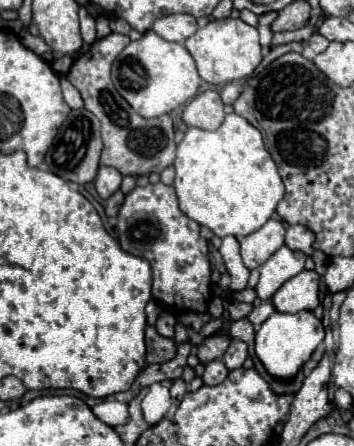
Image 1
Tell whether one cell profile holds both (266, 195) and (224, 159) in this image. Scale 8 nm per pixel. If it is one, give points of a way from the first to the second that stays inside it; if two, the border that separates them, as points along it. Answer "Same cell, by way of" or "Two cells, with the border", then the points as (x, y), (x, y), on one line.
Same cell, by way of (257, 185)

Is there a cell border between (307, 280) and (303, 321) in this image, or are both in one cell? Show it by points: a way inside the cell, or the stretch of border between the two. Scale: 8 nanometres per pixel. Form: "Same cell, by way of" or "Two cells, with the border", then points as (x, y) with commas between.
Two cells, with the border (276, 311), (284, 312), (287, 314), (294, 314), (297, 312), (301, 312), (301, 310), (316, 312)

